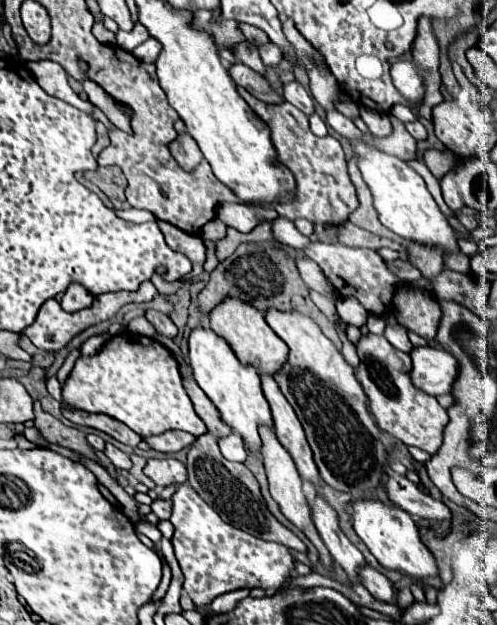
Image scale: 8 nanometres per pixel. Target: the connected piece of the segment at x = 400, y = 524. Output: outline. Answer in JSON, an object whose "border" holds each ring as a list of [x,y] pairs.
{"border":[[[355,499],[351,503],[353,509],[353,529],[361,537],[361,541],[367,545],[367,549],[375,555],[375,559],[387,567],[395,569],[403,575],[413,577],[415,581],[421,581],[425,577],[437,575],[437,565],[429,549],[419,539],[419,529],[409,513],[395,505],[385,505],[377,499]]]}

